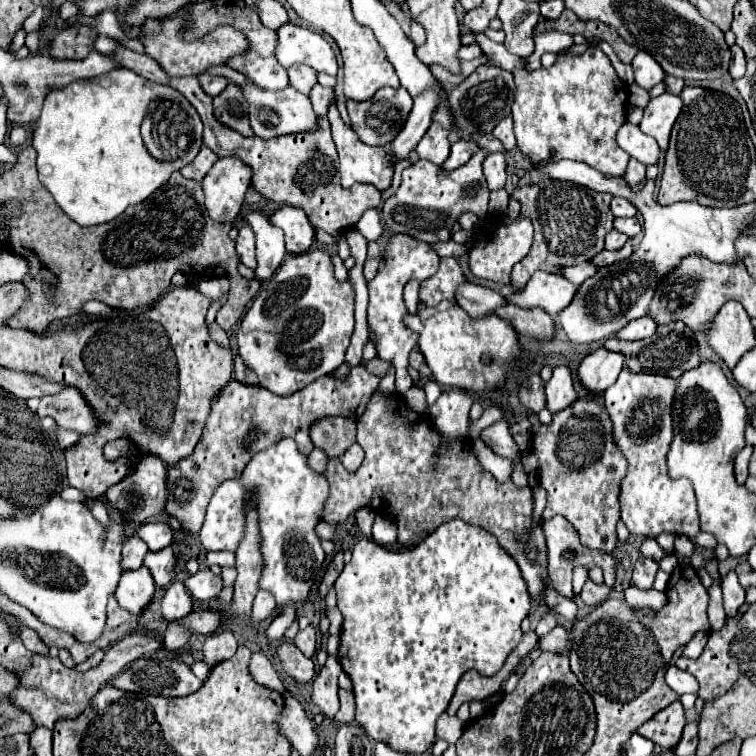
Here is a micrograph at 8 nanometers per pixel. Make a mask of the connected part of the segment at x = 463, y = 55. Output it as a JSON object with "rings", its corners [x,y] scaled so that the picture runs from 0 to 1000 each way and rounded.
{"rings":[[[626,57],[626,60],[615,60],[610,67],[607,67],[607,78],[612,78],[612,81],[623,81],[623,78],[634,78],[634,75],[639,75],[642,70],[636,67],[636,62],[631,60],[631,57]]]}

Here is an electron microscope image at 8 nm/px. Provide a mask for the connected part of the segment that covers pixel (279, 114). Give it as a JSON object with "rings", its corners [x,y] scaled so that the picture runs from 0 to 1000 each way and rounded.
{"rings":[[[327,110],[319,115],[321,126],[329,134],[329,157],[332,168],[340,181],[358,184],[369,179],[390,179],[390,176],[411,176],[419,171],[419,152],[411,144],[411,131],[396,123],[388,115],[380,115],[374,120],[351,120],[340,115],[337,110]]]}

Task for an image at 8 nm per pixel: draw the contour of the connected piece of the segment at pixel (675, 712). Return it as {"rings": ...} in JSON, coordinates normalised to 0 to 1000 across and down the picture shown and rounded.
{"rings":[[[898,927],[888,930],[882,938],[866,943],[861,954],[853,954],[843,970],[861,978],[866,985],[877,991],[890,991],[901,978],[901,967],[906,962],[906,940]]]}

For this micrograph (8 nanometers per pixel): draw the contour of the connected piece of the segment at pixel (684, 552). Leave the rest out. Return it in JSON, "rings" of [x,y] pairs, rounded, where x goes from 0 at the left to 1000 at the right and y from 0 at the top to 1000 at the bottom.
{"rings":[[[896,708],[896,710],[893,710],[893,731],[896,731],[898,737],[914,739],[917,731],[919,731],[919,724],[917,724],[914,713],[911,713],[911,710],[903,710],[903,708]]]}

